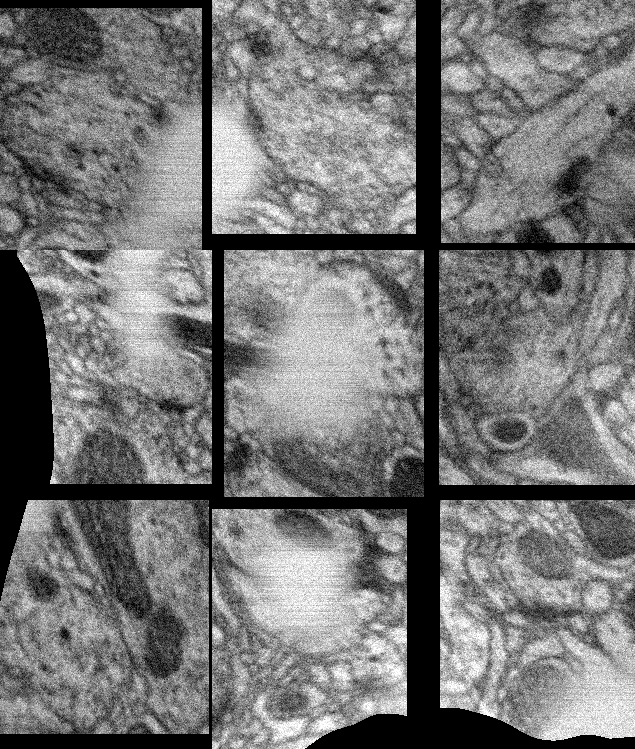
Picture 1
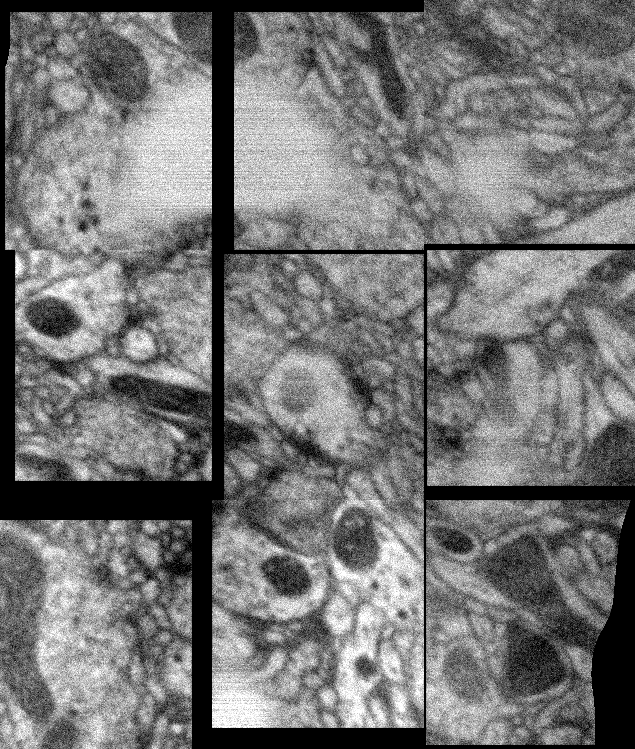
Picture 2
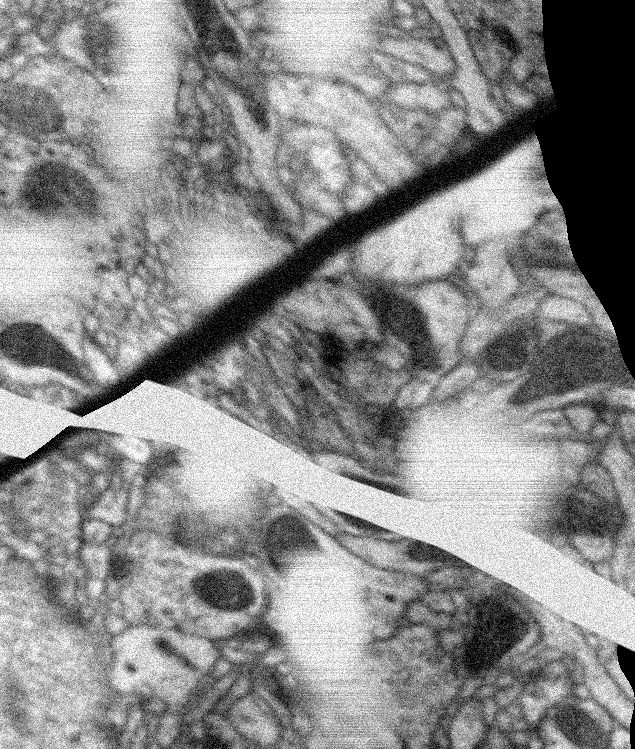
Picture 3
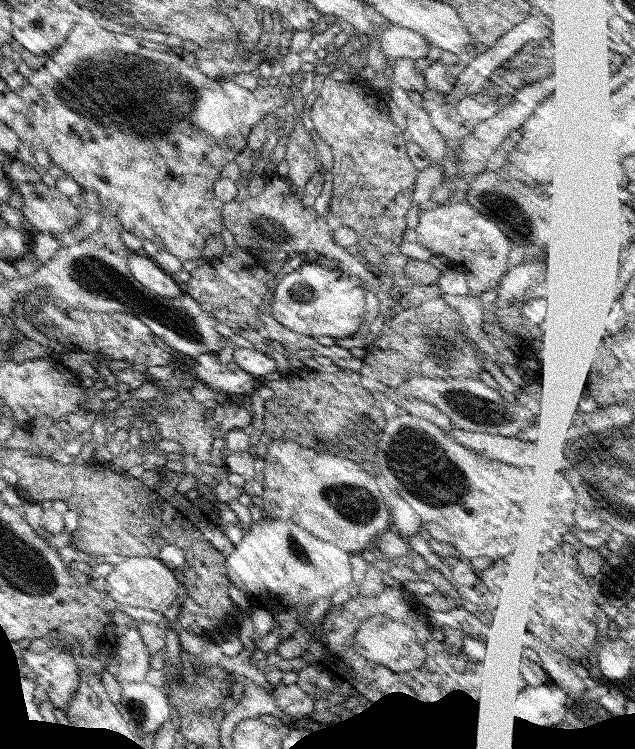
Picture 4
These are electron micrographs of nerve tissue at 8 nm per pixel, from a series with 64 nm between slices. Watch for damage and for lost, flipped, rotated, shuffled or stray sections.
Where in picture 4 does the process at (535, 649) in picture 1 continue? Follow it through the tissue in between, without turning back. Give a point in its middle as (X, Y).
(550, 598)

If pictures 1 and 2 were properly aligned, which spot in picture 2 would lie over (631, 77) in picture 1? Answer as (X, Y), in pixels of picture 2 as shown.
(595, 237)

